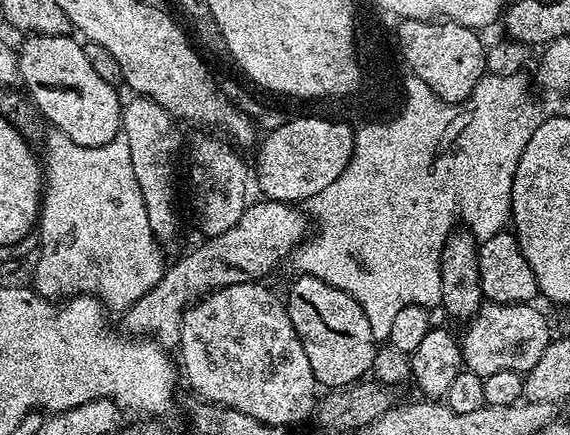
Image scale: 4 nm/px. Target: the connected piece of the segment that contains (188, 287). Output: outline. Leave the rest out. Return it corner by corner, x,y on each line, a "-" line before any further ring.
258,199
258,202
247,204
244,215
236,223
236,227
231,227
229,231
224,231
224,235
207,237
195,247
191,253
186,253
178,262
171,264
161,279
136,303
132,303
130,308
121,314
122,321
126,324
125,332
130,335
137,335
142,339
157,341
163,347
178,345
178,340
182,334
182,316
186,310
195,304
199,299
209,297
216,289
223,289
229,285
239,285
245,281
255,283
261,282
262,277
266,277
282,260
289,258
294,250
302,244
308,233
308,217
301,208
284,201
272,201
269,199

